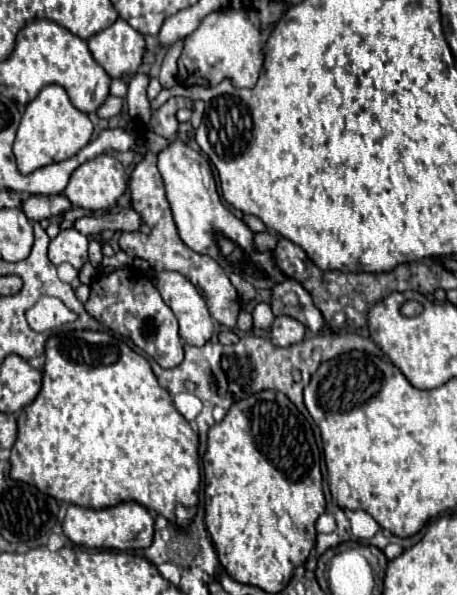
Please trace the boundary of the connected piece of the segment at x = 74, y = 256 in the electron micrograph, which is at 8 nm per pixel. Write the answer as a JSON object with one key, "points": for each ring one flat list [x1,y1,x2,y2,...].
{"points":[[74,228,62,230,54,240,50,240,48,258,56,266,68,262,76,270,80,270,82,264,88,260,88,238]]}

